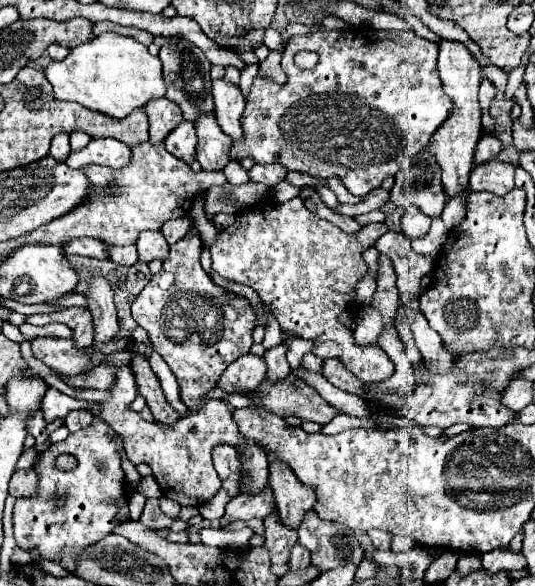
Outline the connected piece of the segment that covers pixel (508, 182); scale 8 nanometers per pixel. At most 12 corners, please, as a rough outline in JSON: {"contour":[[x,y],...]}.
{"contour":[[509,163],[473,167],[469,189],[505,195],[515,187]]}

